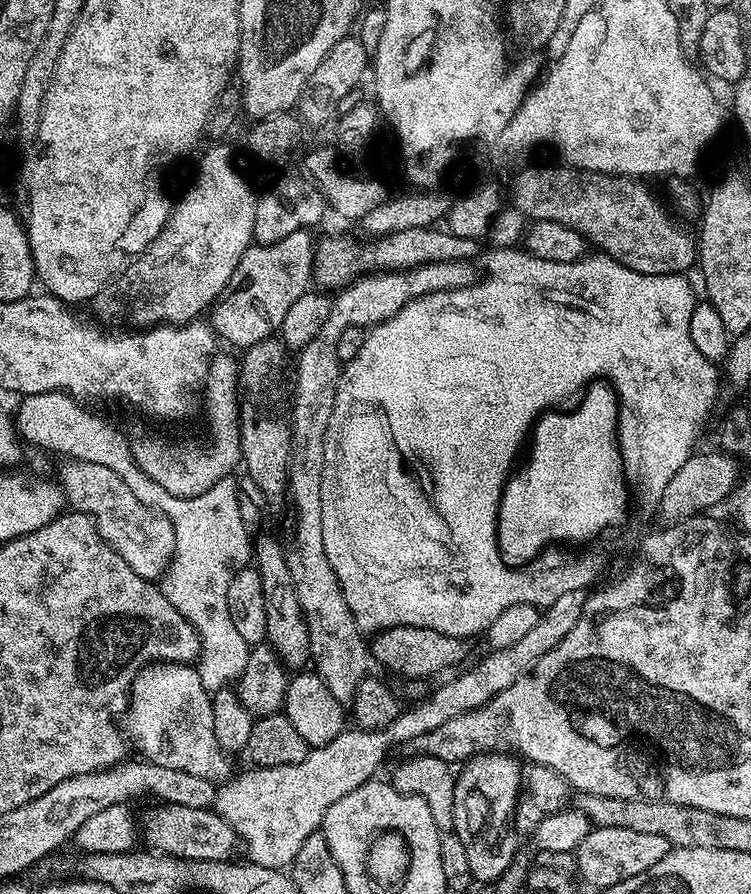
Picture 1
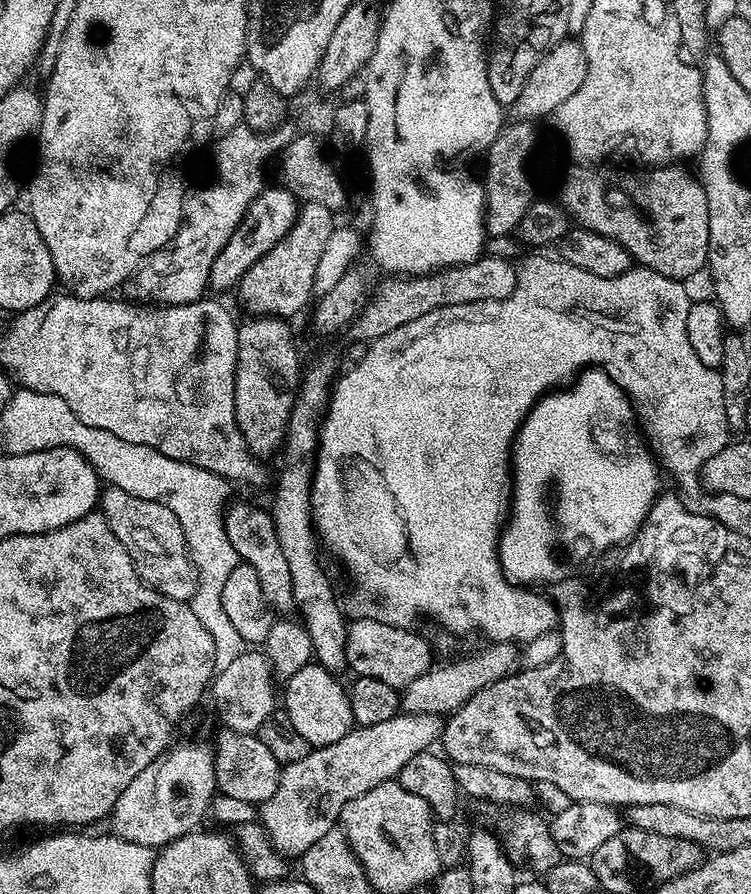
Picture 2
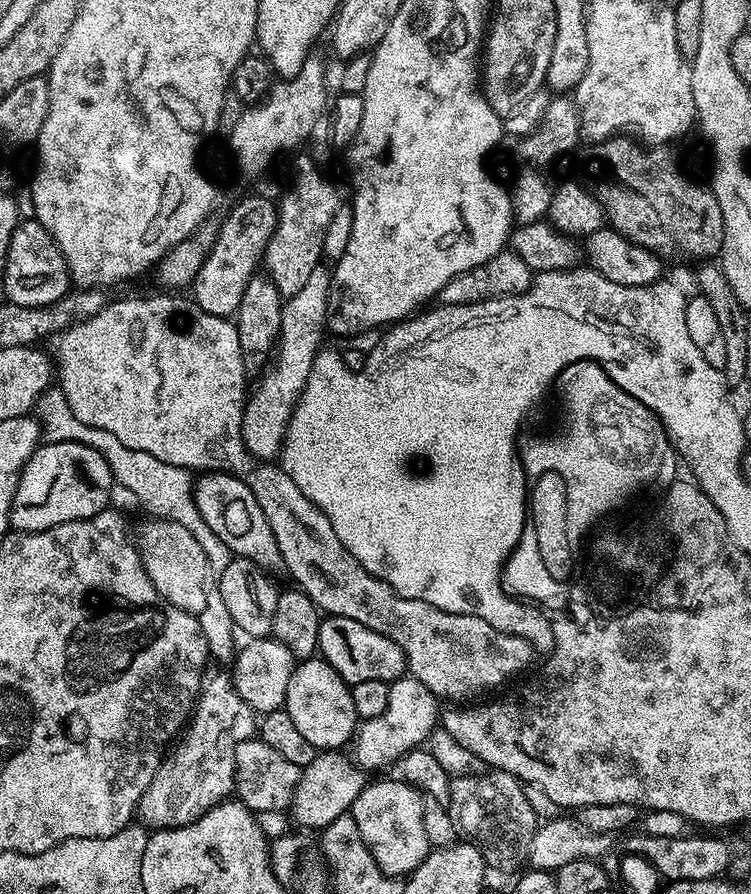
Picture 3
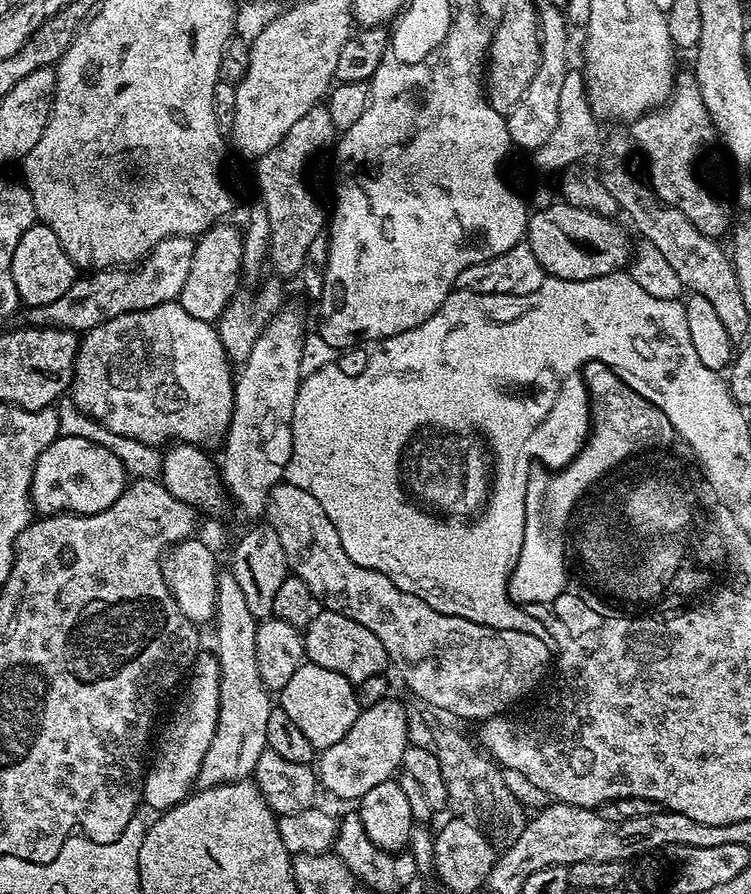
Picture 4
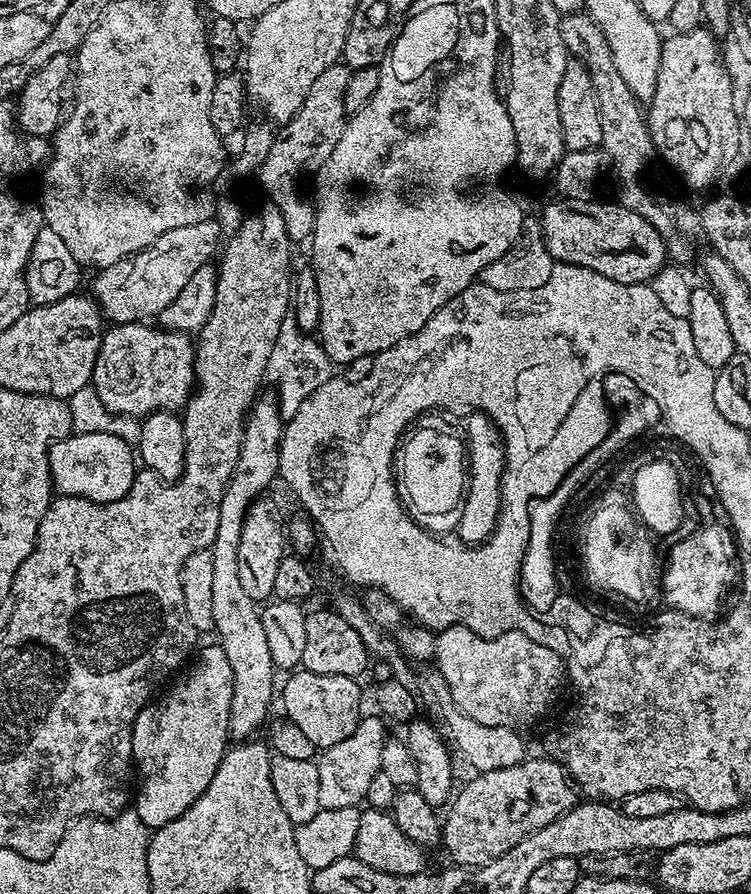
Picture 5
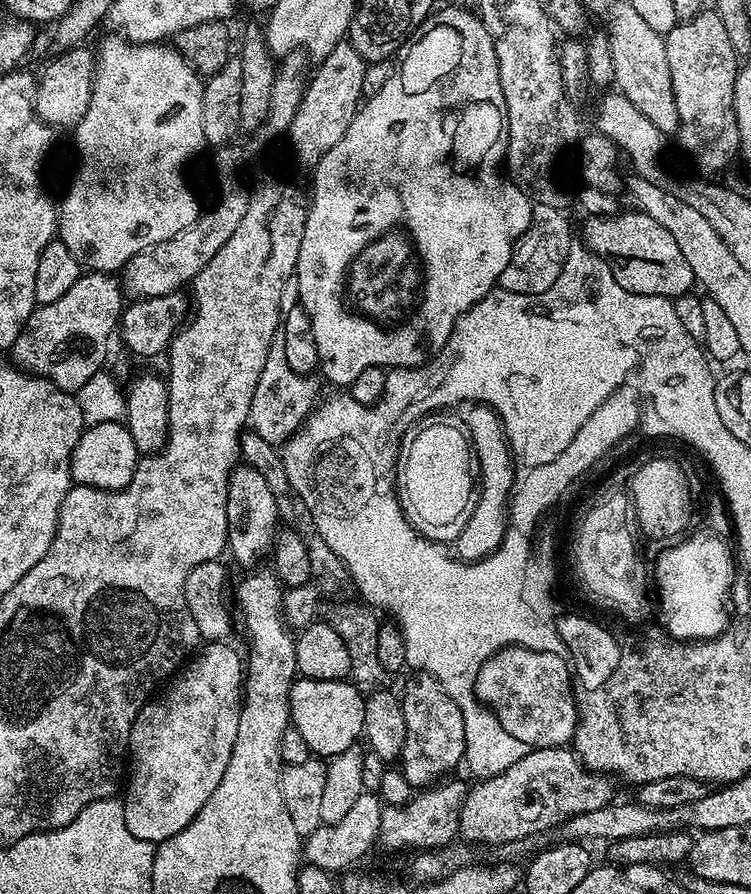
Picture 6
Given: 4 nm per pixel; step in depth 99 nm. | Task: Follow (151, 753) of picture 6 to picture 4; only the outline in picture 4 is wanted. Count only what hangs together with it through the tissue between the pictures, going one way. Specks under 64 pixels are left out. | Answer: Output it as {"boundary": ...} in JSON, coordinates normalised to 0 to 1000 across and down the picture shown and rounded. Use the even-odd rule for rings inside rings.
{"boundary":[[[268,727],[261,730],[261,739],[256,742],[244,770],[245,775],[229,796],[229,806],[213,823],[208,847],[204,850],[201,847],[189,878],[190,898],[208,904],[209,909],[224,907],[257,885],[274,839],[280,839],[280,830],[285,828],[293,793],[293,737],[286,728]]]}

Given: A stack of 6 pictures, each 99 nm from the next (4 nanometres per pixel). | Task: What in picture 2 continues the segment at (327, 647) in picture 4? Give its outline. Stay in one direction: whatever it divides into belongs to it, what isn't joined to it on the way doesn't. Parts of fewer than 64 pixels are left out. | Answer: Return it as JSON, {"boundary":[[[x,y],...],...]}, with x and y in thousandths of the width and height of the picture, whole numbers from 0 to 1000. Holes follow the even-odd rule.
{"boundary":[[[489,691],[467,695],[461,709],[463,747],[471,749],[475,757],[503,758],[529,772],[546,767],[551,758],[562,758],[562,754],[567,754],[578,743],[574,723],[546,704],[543,700]]]}

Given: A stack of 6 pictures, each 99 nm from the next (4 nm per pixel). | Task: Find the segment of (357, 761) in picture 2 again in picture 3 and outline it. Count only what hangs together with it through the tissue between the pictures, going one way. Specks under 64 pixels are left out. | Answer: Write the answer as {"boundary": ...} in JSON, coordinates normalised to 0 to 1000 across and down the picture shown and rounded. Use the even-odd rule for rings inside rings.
{"boundary":[[[447,839],[427,840],[418,848],[418,852],[409,855],[401,862],[399,874],[391,884],[386,900],[387,916],[393,921],[395,917],[401,927],[430,928],[435,922],[445,919],[445,915],[459,912],[483,884],[487,876],[486,865],[467,852],[459,850],[458,855],[453,845]]]}

